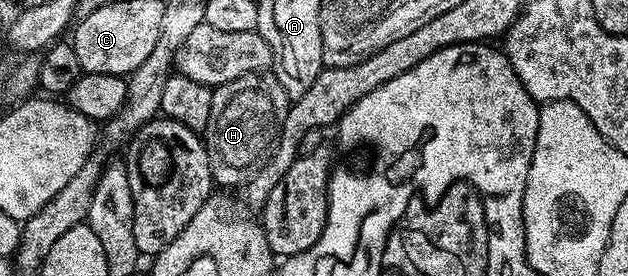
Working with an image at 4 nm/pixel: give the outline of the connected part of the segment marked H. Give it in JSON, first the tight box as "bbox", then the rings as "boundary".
{"bbox":[201,72,289,188],"boundary":[[[264,72],[237,76],[237,80],[229,80],[229,84],[214,87],[211,95],[213,96],[213,109],[209,112],[209,124],[201,134],[209,156],[211,181],[219,188],[239,185],[242,187],[251,181],[251,177],[260,170],[279,144],[279,137],[283,135],[283,125],[289,105],[287,93],[285,88],[281,88],[281,84],[273,72]]]}

